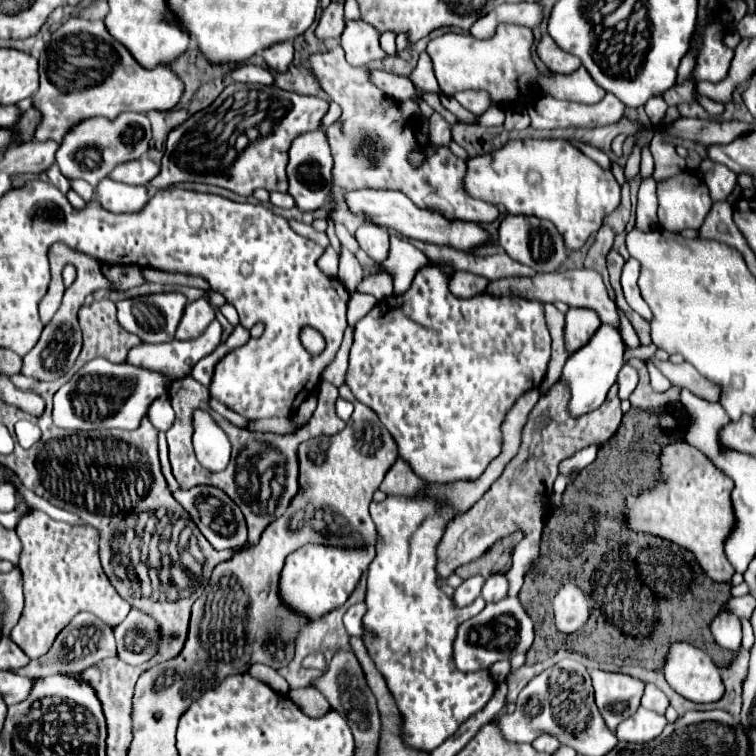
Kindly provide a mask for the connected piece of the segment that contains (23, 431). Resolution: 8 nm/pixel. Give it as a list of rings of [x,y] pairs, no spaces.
[[[18,421],[14,429],[18,443],[25,449],[33,446],[42,437],[40,428],[26,421]]]

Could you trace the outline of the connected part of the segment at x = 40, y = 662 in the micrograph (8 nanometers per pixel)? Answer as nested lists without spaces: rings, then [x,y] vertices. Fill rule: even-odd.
[[[78,613],[54,639],[48,655],[44,655],[42,659],[34,659],[30,661],[30,665],[26,667],[30,677],[38,677],[38,675],[54,675],[54,673],[80,673],[88,667],[92,667],[96,663],[96,659],[106,659],[110,655],[116,655],[116,645],[114,645],[114,635],[112,629],[100,621],[98,617],[94,617],[92,613]]]

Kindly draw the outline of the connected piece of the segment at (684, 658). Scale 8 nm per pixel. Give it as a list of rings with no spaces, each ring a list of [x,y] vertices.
[[[672,643],[668,653],[666,653],[666,663],[664,663],[664,675],[668,685],[682,697],[694,701],[694,703],[712,703],[718,701],[724,695],[724,685],[718,673],[718,667],[714,665],[714,661],[700,651],[698,647],[690,645],[690,643]]]

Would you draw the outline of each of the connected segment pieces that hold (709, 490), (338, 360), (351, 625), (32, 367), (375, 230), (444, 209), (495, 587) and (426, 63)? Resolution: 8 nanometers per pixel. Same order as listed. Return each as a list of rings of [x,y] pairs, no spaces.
[[[674,441],[660,451],[660,479],[652,489],[638,495],[626,495],[626,527],[648,535],[658,535],[692,551],[700,567],[714,581],[730,581],[730,567],[722,543],[734,527],[732,515],[732,479],[718,471],[698,449]]]
[[[348,325],[344,332],[342,347],[340,347],[340,351],[336,353],[334,361],[324,369],[320,381],[334,383],[336,387],[344,385],[344,375],[346,375],[346,367],[348,367],[348,351],[350,351],[350,345],[353,343],[353,332],[354,325]]]
[[[364,602],[356,603],[351,606],[346,615],[344,615],[344,627],[348,631],[348,635],[362,635],[362,618],[366,613],[366,605]]]
[[[62,243],[50,247],[50,257],[58,257],[58,261],[62,261],[62,263],[74,263],[76,269],[78,269],[78,279],[70,285],[70,289],[66,289],[62,305],[54,315],[54,323],[50,321],[44,327],[38,343],[22,359],[24,361],[22,375],[38,379],[38,381],[54,381],[54,379],[62,377],[74,365],[74,361],[80,353],[80,347],[82,347],[82,331],[80,331],[80,325],[78,325],[78,311],[84,305],[84,299],[86,299],[88,293],[92,293],[96,289],[112,289],[112,281],[108,281],[100,273],[100,265],[98,265],[96,259],[92,259],[84,253],[76,253],[68,247],[64,247]]]
[[[362,225],[356,231],[356,241],[360,249],[364,249],[376,263],[384,263],[388,259],[388,229],[378,225]]]
[[[340,45],[334,49],[310,57],[310,71],[318,77],[322,89],[342,109],[340,119],[326,129],[328,143],[334,157],[334,183],[346,191],[356,189],[392,189],[402,191],[422,209],[438,209],[448,219],[468,219],[476,223],[492,223],[498,217],[498,209],[492,203],[476,201],[462,189],[462,177],[466,173],[466,161],[458,159],[448,147],[430,151],[426,163],[414,169],[408,163],[410,141],[414,141],[414,119],[404,119],[400,105],[384,95],[368,81],[362,67],[352,67],[344,59]]]
[[[492,575],[486,579],[484,587],[482,587],[482,599],[486,603],[494,603],[506,597],[508,591],[508,581],[504,579],[504,575]]]
[[[426,51],[420,53],[418,65],[414,67],[414,71],[410,73],[410,81],[416,87],[416,95],[420,97],[422,93],[442,93],[438,87],[438,81],[434,79],[434,71],[432,71],[432,63]]]

